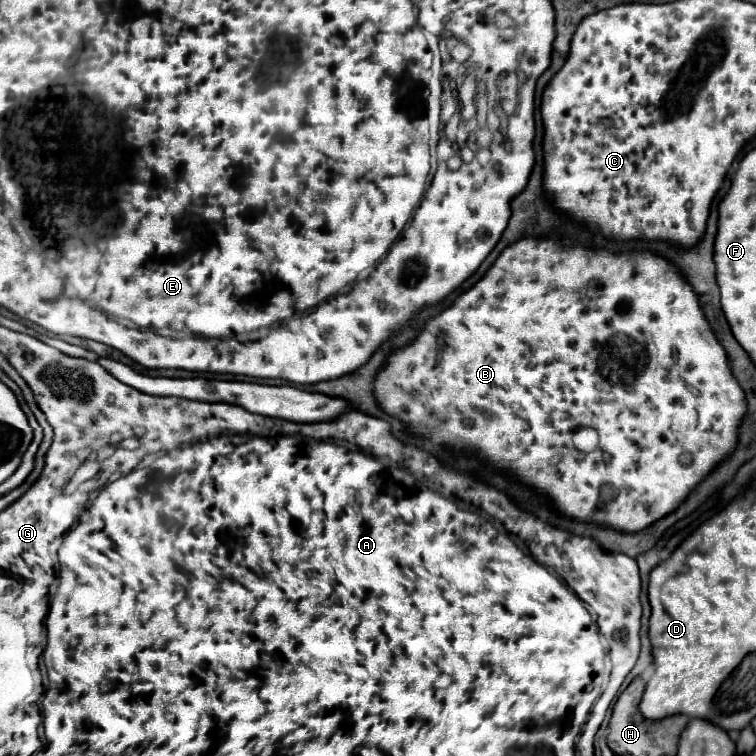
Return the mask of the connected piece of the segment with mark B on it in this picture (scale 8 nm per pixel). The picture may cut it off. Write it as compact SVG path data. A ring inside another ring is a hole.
M523 238L503 250L497 262L471 290L461 294L447 310L429 320L413 344L397 350L377 376L375 396L385 412L399 416L407 424L423 424L429 428L429 438L453 448L459 446L465 452L477 452L479 458L489 464L509 470L517 480L549 496L555 510L563 516L599 522L625 532L647 528L651 522L673 512L673 508L677 508L677 504L681 504L681 500L709 474L709 468L713 468L721 456L729 456L729 452L733 452L733 444L737 444L737 424L745 414L745 398L729 372L727 354L711 332L699 308L697 294L681 278L677 268L651 252L615 256L603 250L585 250L555 240L535 238ZM583 426L591 426L599 432L599 446L589 454L577 450L573 444L573 434Z

